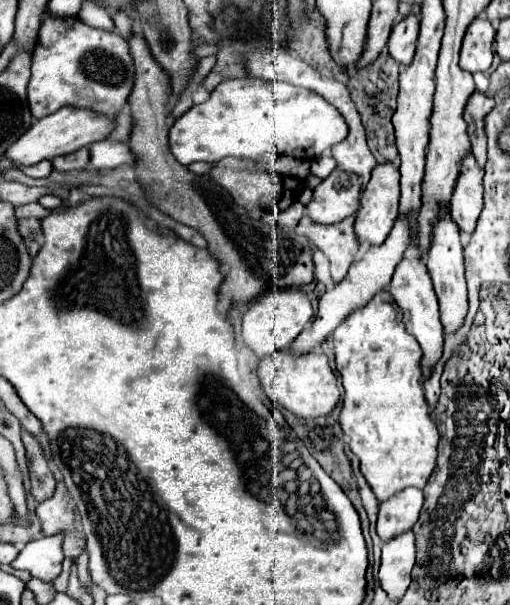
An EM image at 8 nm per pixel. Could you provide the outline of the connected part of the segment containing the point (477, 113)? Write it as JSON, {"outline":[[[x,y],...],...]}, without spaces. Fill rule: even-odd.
{"outline":[[[474,92],[466,104],[464,118],[468,122],[468,134],[472,142],[472,154],[476,154],[476,162],[480,162],[480,168],[486,164],[486,132],[484,132],[484,118],[494,108],[494,100]]]}

